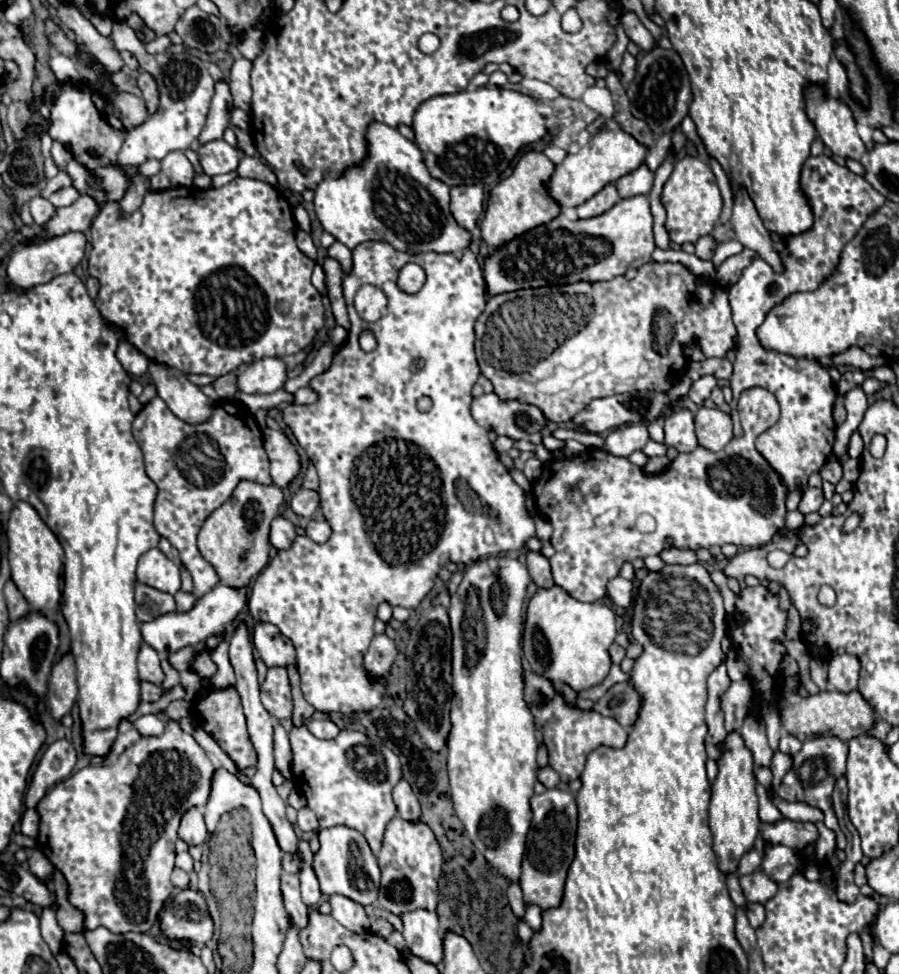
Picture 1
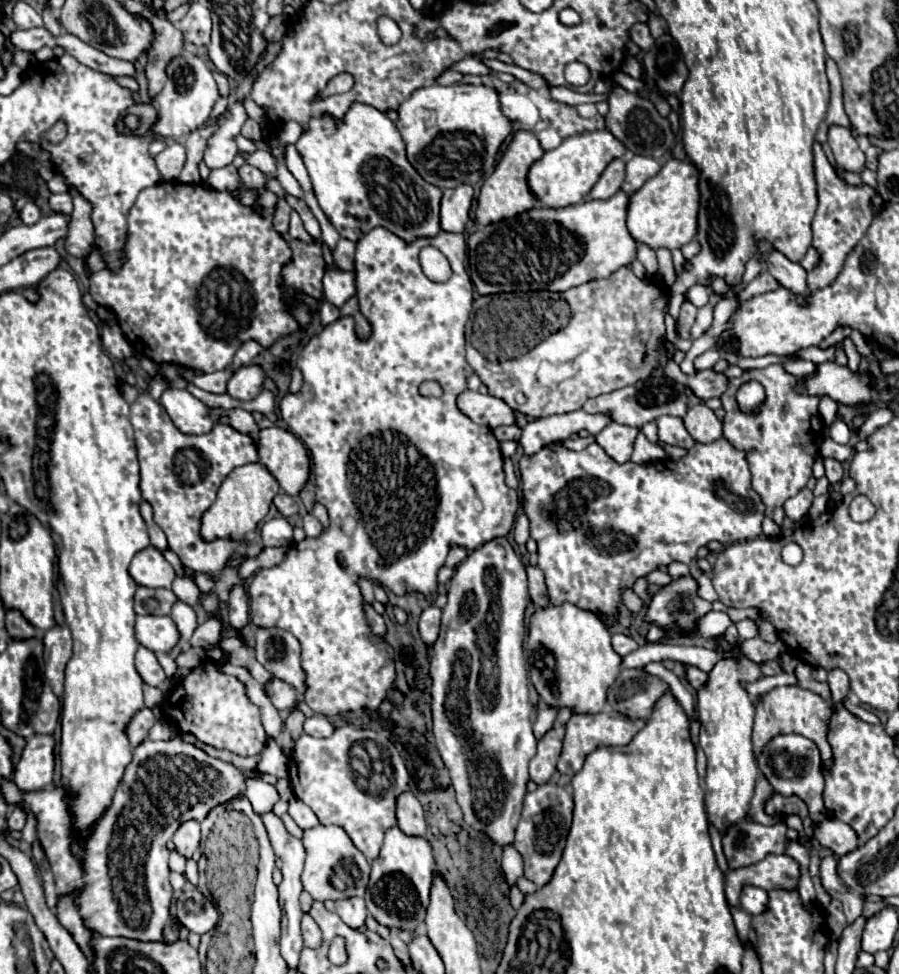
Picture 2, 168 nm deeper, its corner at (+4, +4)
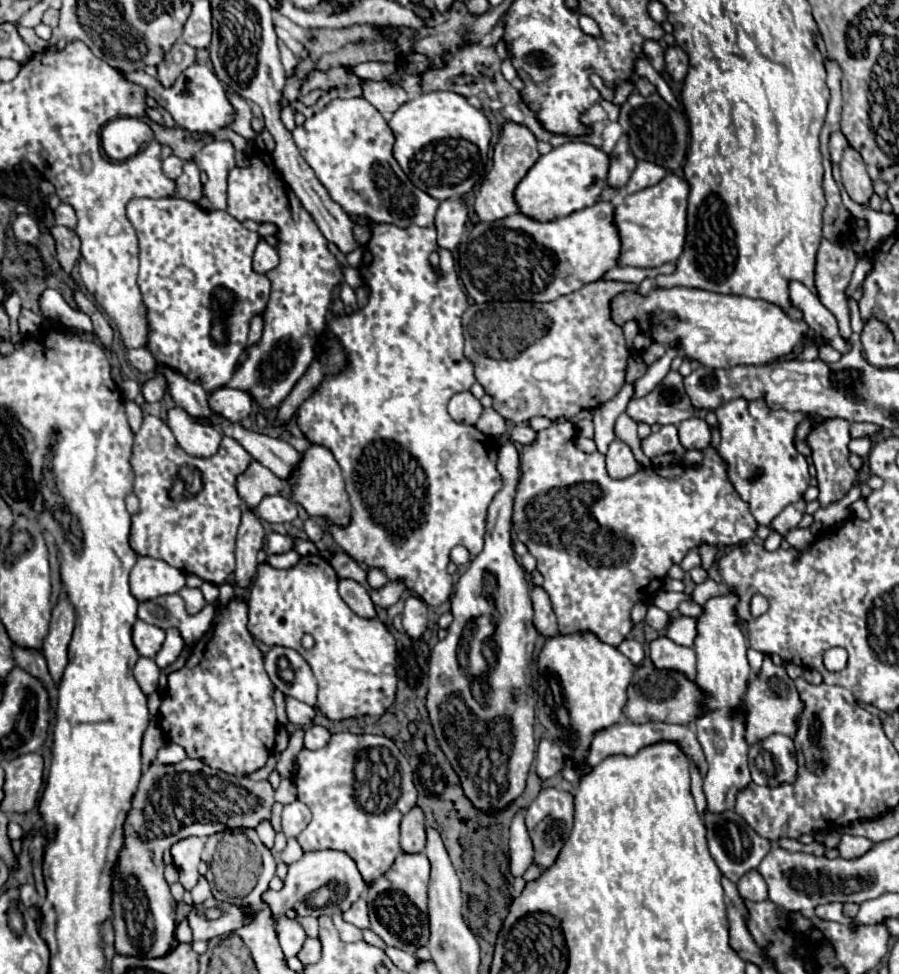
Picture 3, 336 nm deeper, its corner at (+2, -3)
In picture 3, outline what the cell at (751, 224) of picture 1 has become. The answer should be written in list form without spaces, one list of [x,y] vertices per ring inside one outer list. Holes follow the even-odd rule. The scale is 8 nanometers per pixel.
[[[790,282],[790,298],[792,298],[792,304],[798,306],[804,314],[804,322],[814,330],[814,332],[820,332],[824,340],[830,342],[830,346],[834,346],[840,354],[846,354],[850,352],[852,348],[852,342],[850,340],[844,340],[838,332],[838,322],[836,318],[832,316],[830,310],[826,310],[822,306],[822,302],[818,300],[816,294],[812,294],[804,284],[800,282]]]

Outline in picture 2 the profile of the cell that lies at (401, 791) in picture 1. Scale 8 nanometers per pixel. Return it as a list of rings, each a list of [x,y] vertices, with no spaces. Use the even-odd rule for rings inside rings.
[[[404,791],[400,793],[400,797],[396,797],[398,809],[396,809],[396,817],[398,817],[398,827],[406,833],[406,835],[424,835],[426,833],[426,823],[424,823],[424,811],[420,801]]]

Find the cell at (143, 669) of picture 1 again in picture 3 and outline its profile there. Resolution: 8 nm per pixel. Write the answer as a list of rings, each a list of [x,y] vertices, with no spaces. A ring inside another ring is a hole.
[[[144,656],[138,658],[138,662],[136,662],[136,666],[134,666],[134,678],[136,678],[136,682],[140,684],[140,688],[142,688],[142,692],[144,692],[146,696],[152,694],[152,692],[156,692],[158,674],[160,674],[160,670],[158,670],[158,666],[154,664],[152,658],[144,658]]]

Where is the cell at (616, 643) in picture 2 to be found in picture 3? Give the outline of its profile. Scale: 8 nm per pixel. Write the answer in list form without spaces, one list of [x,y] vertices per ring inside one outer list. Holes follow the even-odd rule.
[[[624,640],[624,642],[618,646],[618,650],[620,650],[626,658],[630,658],[632,664],[640,664],[640,660],[644,658],[644,648],[642,648],[642,644],[638,644],[636,640]]]

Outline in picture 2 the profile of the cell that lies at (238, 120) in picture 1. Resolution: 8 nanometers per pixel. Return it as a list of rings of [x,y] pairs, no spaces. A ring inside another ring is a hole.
[[[232,99],[228,109],[230,115],[224,117],[224,119],[220,119],[218,131],[208,139],[208,147],[204,151],[204,163],[210,169],[226,167],[238,155],[238,147],[234,143],[234,135],[240,133],[240,129],[244,125],[244,121],[248,119],[248,115],[244,111],[244,105],[238,99]]]

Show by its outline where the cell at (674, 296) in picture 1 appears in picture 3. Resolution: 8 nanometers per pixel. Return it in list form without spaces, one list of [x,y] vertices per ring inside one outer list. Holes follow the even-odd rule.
[[[596,280],[592,284],[582,286],[578,292],[560,296],[554,302],[538,304],[538,302],[486,302],[486,304],[470,304],[462,316],[464,326],[464,356],[474,366],[474,376],[494,398],[492,408],[506,420],[528,422],[534,416],[544,416],[550,420],[556,418],[572,418],[584,408],[596,408],[598,404],[610,400],[624,384],[624,368],[630,352],[624,344],[624,334],[618,324],[610,320],[610,300],[624,292],[634,290],[632,284],[624,282],[604,282]],[[546,318],[546,320],[544,320]],[[500,358],[502,370],[500,370]],[[556,360],[566,360],[566,370],[554,370]],[[536,368],[546,368],[546,372],[538,372]]]

